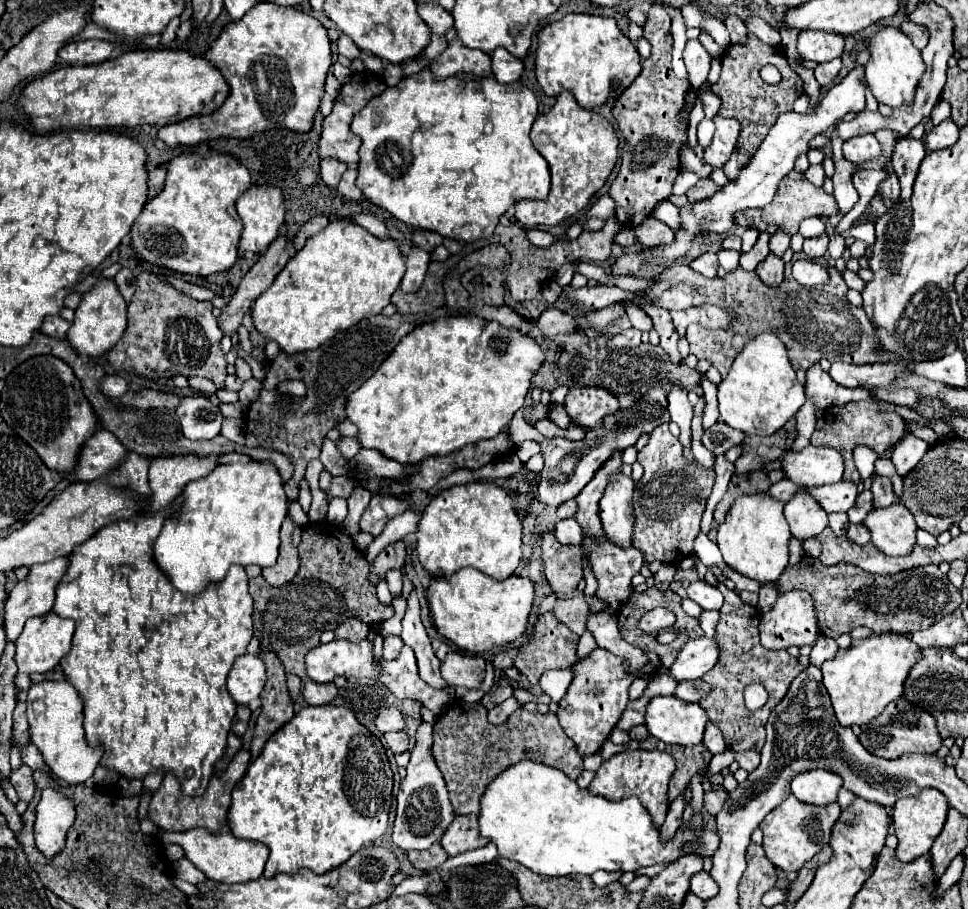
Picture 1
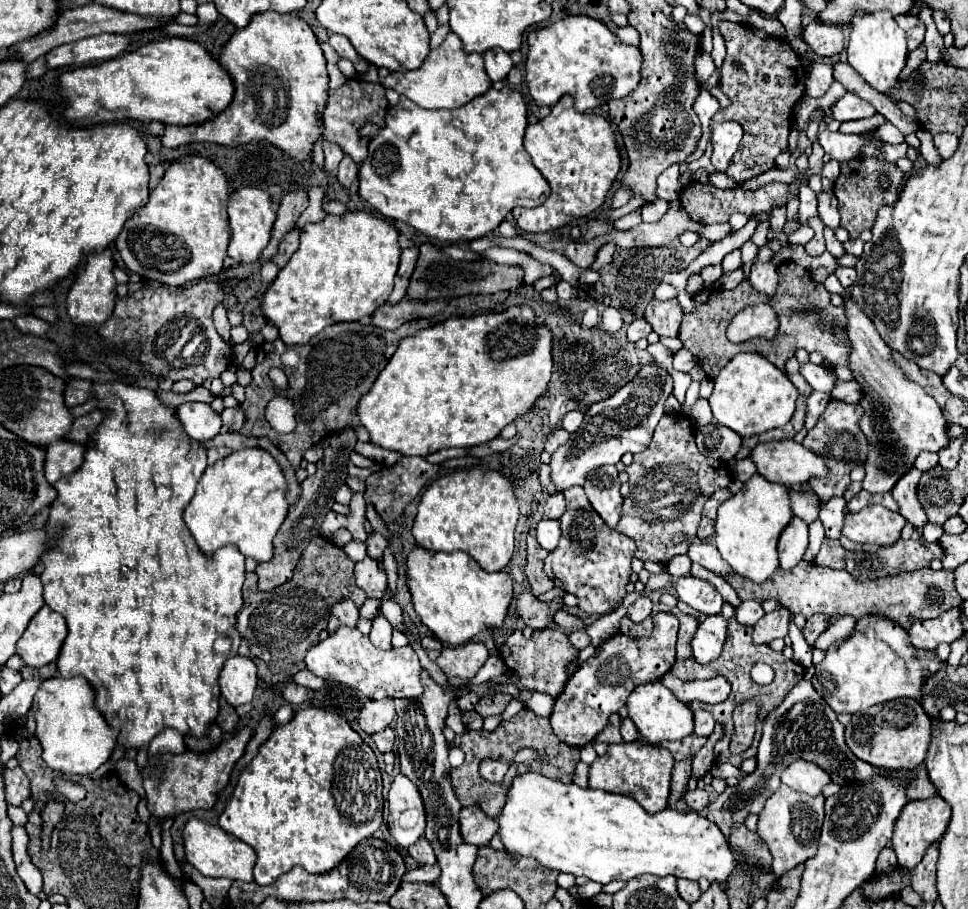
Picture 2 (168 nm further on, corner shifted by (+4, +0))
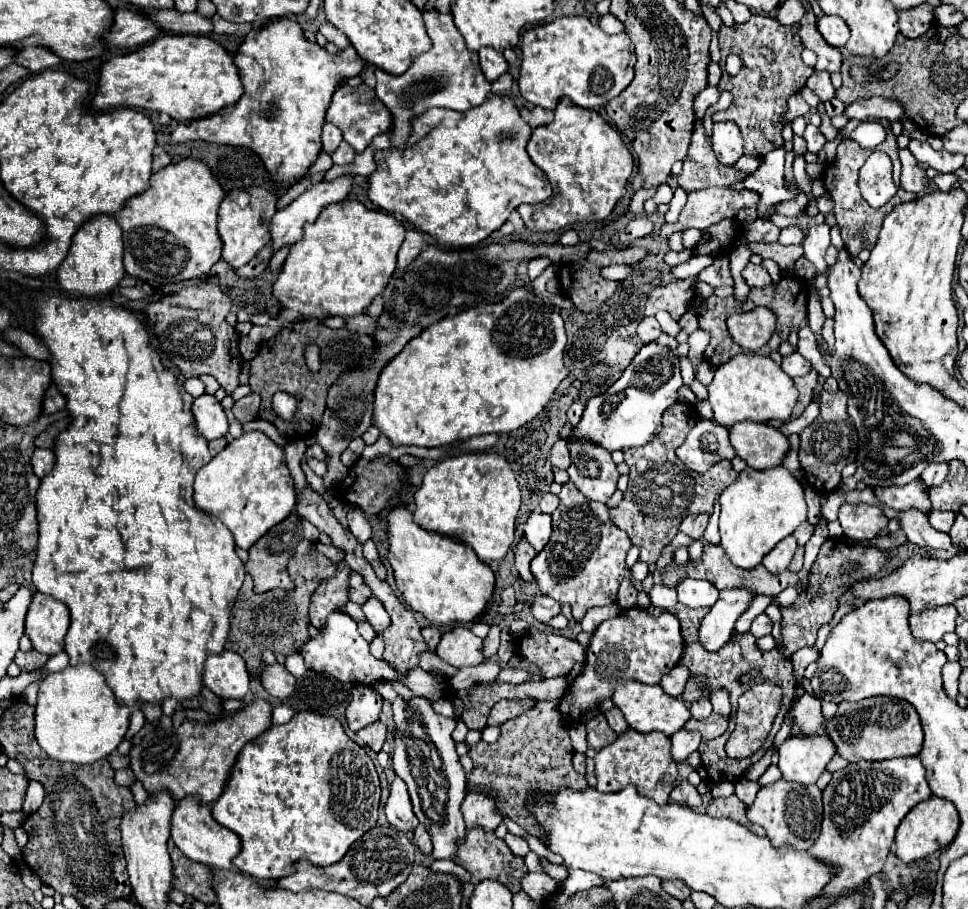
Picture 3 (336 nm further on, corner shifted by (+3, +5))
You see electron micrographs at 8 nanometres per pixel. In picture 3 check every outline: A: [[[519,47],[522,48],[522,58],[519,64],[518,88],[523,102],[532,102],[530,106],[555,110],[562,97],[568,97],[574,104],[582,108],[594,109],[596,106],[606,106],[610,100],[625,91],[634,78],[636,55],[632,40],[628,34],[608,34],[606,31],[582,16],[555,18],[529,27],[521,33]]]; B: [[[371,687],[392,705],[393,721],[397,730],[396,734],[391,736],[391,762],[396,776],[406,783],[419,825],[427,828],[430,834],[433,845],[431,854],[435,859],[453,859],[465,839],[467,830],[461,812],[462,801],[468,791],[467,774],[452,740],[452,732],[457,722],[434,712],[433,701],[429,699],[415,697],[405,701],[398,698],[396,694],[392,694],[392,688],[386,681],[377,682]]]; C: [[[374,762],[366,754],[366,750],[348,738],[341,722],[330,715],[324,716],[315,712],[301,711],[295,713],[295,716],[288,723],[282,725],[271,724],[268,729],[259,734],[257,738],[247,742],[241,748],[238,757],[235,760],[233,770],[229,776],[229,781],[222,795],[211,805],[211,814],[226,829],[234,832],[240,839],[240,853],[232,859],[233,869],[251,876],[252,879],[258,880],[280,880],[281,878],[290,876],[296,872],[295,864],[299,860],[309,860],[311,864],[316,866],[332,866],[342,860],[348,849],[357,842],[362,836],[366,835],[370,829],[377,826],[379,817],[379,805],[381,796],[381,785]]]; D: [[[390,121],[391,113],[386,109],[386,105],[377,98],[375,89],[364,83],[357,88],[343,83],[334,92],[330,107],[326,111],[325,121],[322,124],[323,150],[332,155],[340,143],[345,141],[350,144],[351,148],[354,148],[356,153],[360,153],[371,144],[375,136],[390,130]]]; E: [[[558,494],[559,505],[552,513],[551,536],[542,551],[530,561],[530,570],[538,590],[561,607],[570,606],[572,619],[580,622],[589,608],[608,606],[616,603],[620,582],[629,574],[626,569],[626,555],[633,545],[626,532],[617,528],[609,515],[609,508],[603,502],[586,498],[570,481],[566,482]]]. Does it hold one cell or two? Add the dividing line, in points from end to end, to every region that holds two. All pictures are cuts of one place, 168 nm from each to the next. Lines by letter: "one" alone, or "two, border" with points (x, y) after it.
A: one
B: one
C: one
D: two, border (325, 121), (330, 121), (339, 129), (343, 140)
E: one

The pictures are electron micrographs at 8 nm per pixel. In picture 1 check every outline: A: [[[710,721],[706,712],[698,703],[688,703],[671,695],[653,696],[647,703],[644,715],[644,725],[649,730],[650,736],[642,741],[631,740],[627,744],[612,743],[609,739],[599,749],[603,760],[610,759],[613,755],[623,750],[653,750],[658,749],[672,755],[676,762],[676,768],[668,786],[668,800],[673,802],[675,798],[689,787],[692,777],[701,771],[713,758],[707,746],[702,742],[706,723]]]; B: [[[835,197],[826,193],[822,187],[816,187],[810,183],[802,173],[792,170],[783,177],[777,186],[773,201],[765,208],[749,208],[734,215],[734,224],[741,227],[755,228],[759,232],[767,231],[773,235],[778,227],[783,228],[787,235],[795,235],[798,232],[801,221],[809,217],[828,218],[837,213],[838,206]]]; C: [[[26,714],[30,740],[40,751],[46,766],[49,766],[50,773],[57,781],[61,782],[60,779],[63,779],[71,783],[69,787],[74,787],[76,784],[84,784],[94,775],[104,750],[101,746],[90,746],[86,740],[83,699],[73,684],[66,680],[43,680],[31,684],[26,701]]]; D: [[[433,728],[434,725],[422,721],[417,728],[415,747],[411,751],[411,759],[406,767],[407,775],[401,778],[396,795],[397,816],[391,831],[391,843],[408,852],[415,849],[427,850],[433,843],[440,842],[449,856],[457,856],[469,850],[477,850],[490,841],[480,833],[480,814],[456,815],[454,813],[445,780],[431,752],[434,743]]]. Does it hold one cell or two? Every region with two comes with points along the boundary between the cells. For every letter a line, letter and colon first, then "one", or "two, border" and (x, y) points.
A: two, border (650, 736), (652, 735), (665, 743), (681, 745), (702, 742)
B: one
C: one
D: two, border (456, 815), (442, 834), (440, 841)

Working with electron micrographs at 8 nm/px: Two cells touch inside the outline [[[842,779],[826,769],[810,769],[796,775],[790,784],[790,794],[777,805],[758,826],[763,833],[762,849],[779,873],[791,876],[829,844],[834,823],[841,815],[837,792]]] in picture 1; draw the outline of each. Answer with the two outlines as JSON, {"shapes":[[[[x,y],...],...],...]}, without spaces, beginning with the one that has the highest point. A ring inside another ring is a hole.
{"shapes":[[[[810,769],[796,775],[790,784],[790,794],[811,805],[824,806],[837,801],[842,779],[826,769]]],[[[789,794],[789,797],[766,815],[758,826],[763,833],[762,849],[765,850],[765,856],[779,873],[788,876],[791,876],[791,871],[792,875],[798,873],[809,859],[829,844],[833,825],[841,811],[838,801],[829,802],[824,806],[811,805]]]]}

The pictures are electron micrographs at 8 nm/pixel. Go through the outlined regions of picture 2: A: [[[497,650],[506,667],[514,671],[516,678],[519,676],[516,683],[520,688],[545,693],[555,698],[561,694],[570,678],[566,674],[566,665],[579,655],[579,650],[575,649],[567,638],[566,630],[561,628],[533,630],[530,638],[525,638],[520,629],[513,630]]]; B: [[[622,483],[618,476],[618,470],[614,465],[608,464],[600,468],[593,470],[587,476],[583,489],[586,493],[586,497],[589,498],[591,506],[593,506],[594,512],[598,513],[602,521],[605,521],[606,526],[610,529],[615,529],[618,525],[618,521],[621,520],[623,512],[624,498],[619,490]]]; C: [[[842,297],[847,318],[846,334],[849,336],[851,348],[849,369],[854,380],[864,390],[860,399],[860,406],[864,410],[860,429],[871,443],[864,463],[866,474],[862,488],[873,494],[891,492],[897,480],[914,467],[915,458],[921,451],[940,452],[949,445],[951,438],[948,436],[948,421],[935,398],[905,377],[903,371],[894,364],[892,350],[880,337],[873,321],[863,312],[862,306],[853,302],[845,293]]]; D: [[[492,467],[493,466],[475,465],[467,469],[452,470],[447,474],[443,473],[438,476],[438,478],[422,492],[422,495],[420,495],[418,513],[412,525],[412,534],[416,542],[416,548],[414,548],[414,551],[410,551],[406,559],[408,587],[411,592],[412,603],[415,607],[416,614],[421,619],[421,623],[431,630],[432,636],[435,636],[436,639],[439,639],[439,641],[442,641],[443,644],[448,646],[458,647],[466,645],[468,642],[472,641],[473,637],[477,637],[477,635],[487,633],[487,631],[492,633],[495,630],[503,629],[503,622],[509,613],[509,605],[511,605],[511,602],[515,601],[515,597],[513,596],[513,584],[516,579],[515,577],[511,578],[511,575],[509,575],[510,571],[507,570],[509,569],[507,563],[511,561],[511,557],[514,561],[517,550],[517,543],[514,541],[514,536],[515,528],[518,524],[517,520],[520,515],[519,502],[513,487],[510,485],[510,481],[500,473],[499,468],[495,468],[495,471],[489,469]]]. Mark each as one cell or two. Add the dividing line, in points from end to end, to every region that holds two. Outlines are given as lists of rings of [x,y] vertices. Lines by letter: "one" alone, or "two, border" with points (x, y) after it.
A: one
B: one
C: one
D: two, border (416, 546), (433, 552), (461, 549), (485, 571), (506, 570)

